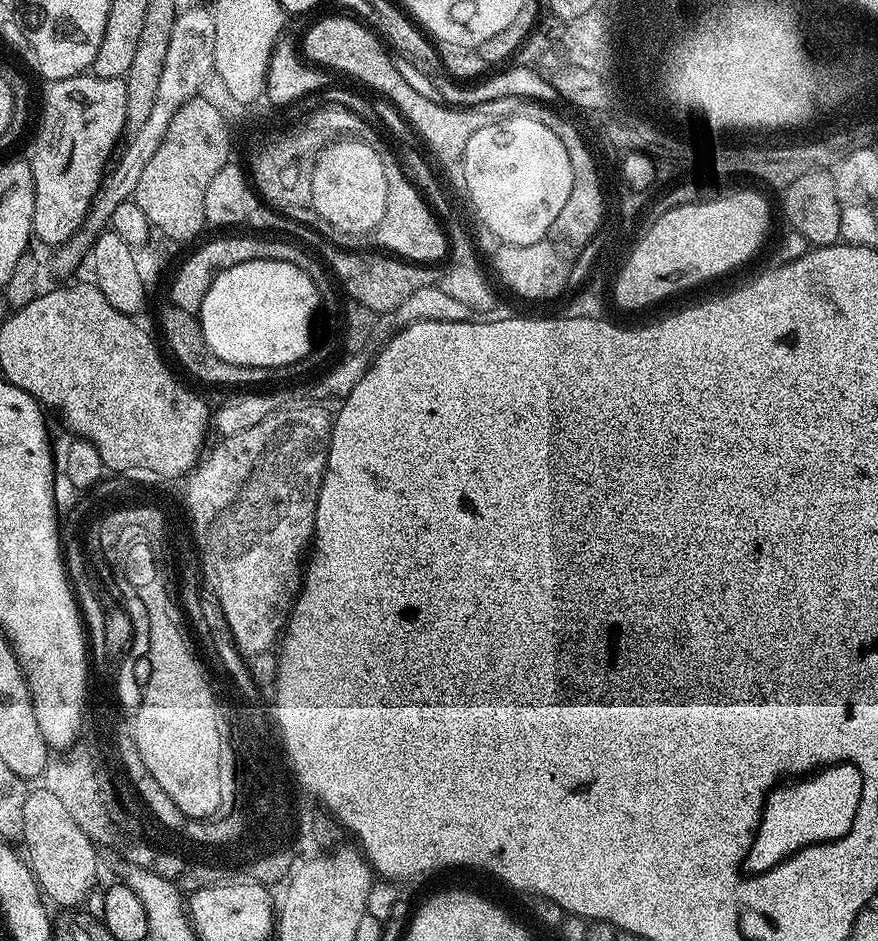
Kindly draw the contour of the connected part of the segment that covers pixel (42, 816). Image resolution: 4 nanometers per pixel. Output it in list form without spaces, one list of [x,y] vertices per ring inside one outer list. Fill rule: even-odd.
[[[43,786],[33,787],[29,791],[26,806],[22,806],[22,845],[26,863],[36,875],[41,893],[53,905],[61,904],[61,909],[79,909],[83,905],[80,903],[91,894],[96,884],[96,871],[100,864],[96,861],[96,848],[88,834],[70,816],[56,795],[50,794]]]

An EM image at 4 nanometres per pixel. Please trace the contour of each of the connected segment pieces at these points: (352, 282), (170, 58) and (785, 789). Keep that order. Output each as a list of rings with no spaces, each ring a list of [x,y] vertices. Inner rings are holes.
[[[333,243],[322,244],[319,255],[338,284],[340,279],[341,286],[352,295],[349,297],[355,303],[366,306],[377,314],[394,311],[399,304],[406,303],[411,296],[413,299],[421,288],[431,288],[438,280],[438,273],[435,272],[437,269],[432,266],[421,266],[391,254],[377,254],[372,250],[347,251]]]
[[[194,6],[186,10],[181,9],[175,18],[170,34],[170,42],[164,56],[164,64],[158,81],[157,96],[152,104],[147,121],[140,127],[135,137],[125,143],[124,150],[121,149],[115,164],[105,175],[99,191],[96,192],[95,199],[92,200],[92,207],[85,216],[84,225],[79,232],[71,237],[64,244],[57,247],[57,252],[52,266],[60,274],[70,273],[82,260],[83,256],[89,253],[91,246],[101,232],[110,226],[112,213],[117,209],[117,205],[128,199],[133,199],[136,195],[138,178],[146,168],[146,162],[154,156],[154,151],[158,150],[162,138],[165,137],[166,130],[173,120],[174,114],[182,105],[201,95],[205,90],[204,86],[213,79],[216,67],[215,25],[211,11],[206,7]]]
[[[830,764],[803,778],[781,783],[768,793],[760,813],[760,825],[748,851],[746,868],[749,873],[768,872],[782,863],[787,856],[793,856],[811,844],[825,844],[842,838],[850,830],[858,814],[858,802],[862,802],[862,774],[853,764]]]

